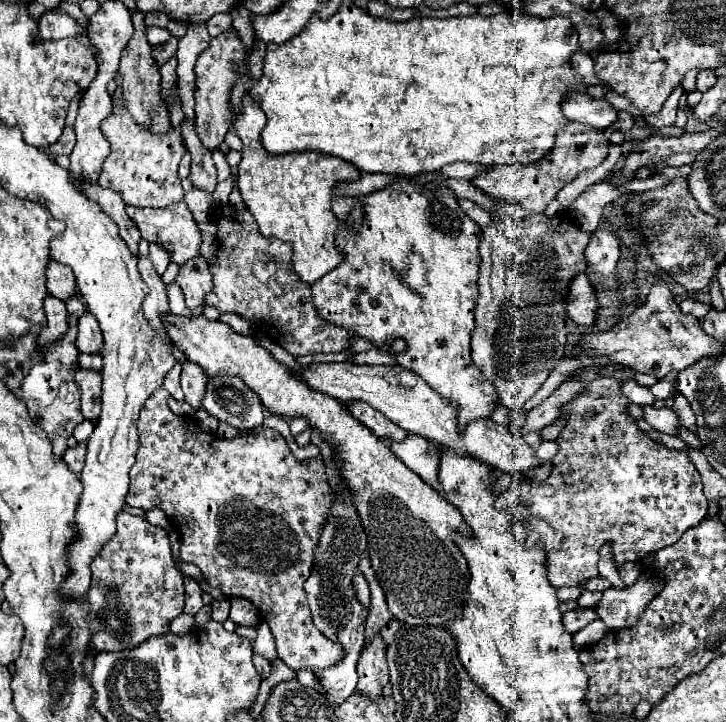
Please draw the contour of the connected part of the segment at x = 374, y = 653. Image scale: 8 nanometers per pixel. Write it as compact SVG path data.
M377 635L367 649L363 649L361 659L357 663L359 683L357 689L363 697L381 697L381 689L389 683L389 669L385 661L385 643L381 635Z

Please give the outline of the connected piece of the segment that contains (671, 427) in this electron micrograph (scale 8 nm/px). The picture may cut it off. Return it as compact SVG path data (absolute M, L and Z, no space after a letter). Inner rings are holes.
M643 405L643 419L657 431L661 433L667 433L667 435L677 435L677 415L667 409L667 407L661 407L661 409L655 409L653 405Z

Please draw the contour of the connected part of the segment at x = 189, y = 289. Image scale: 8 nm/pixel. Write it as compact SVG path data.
M199 255L189 259L175 277L179 287L185 293L185 303L189 309L195 309L205 303L205 295L213 289L213 277L207 261Z

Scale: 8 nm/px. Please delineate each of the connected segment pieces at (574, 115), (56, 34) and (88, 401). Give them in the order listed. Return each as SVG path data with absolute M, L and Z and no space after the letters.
M571 91L563 101L563 115L569 121L585 123L595 129L607 129L617 121L617 111L603 99L589 97L587 91Z
M49 11L39 17L39 37L41 39L63 39L63 37L75 37L81 33L83 27L75 23L73 17L59 11Z
M79 369L75 381L81 387L81 413L85 419L95 421L101 411L101 375L97 371Z

